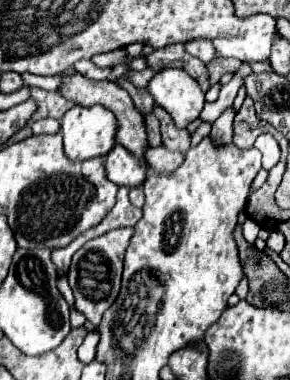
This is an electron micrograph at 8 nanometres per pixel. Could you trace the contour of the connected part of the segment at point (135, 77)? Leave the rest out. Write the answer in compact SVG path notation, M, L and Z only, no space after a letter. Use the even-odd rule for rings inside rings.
M148 68L148 70L144 70L144 72L130 72L130 74L126 74L126 78L132 82L132 84L136 84L136 86L148 86L148 82L152 80L152 76L156 76L159 70L152 70L152 68Z

